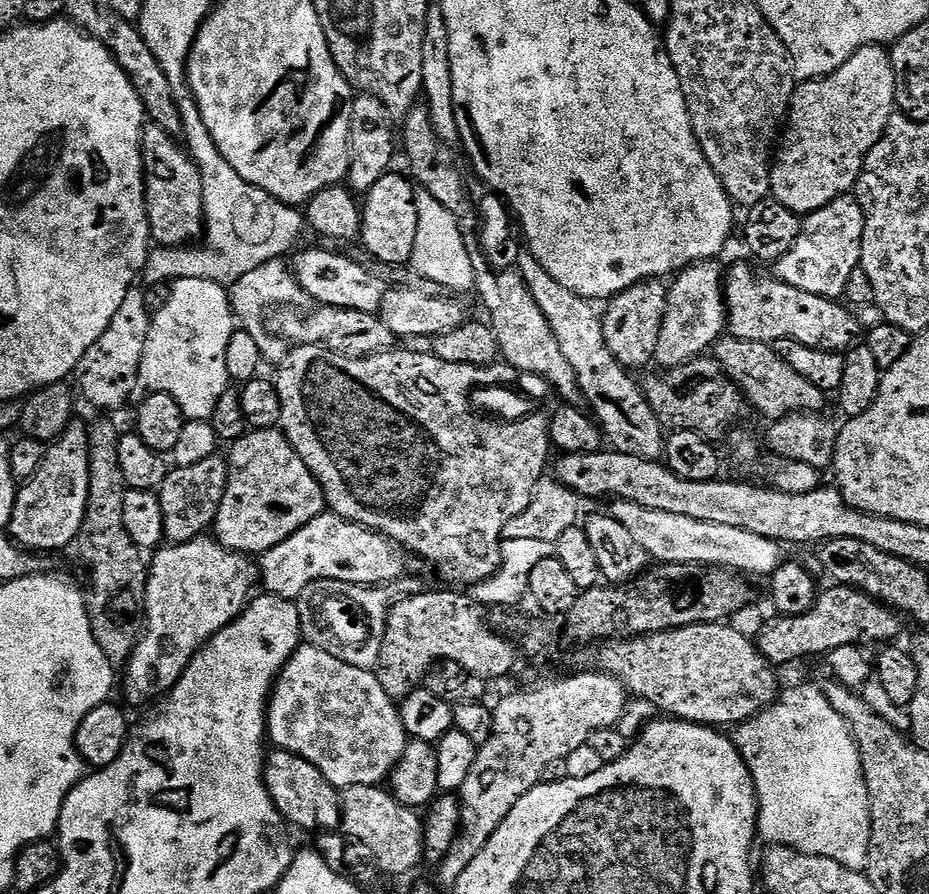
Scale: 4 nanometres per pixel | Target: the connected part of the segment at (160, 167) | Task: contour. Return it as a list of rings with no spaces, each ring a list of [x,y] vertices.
[[[148,122],[145,123],[142,134],[142,158],[144,159],[144,201],[148,211],[148,229],[152,231],[152,240],[161,248],[174,249],[179,249],[180,244],[191,245],[199,241],[206,223],[202,198],[202,174],[195,160],[188,155],[187,147],[177,137],[162,130],[162,126]]]

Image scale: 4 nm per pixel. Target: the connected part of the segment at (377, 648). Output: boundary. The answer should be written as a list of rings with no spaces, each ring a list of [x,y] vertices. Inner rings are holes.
[[[408,579],[399,581],[400,592],[396,586],[361,586],[337,580],[315,580],[295,601],[303,639],[326,650],[326,654],[334,654],[334,658],[342,658],[342,662],[350,662],[350,666],[375,669],[380,662],[388,609],[401,597],[416,596],[422,591],[422,584]]]

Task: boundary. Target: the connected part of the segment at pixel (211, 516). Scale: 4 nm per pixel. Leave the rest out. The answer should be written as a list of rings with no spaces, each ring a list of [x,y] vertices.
[[[218,454],[193,466],[173,467],[158,490],[164,520],[164,538],[171,544],[181,544],[207,533],[215,525],[227,485],[227,459]]]

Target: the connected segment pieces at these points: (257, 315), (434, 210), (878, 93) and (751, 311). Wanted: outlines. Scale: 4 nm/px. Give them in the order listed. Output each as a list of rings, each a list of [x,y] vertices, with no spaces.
[[[283,259],[266,262],[262,266],[258,266],[258,270],[250,270],[250,274],[242,274],[242,278],[238,278],[238,282],[230,285],[232,310],[239,327],[247,331],[251,338],[258,342],[262,361],[270,362],[272,366],[279,365],[280,361],[288,356],[290,348],[279,335],[273,334],[271,336],[268,333],[268,328],[264,325],[268,311],[271,308],[278,308],[277,310],[291,309],[293,306],[300,306],[300,303],[305,303],[306,300],[302,286],[296,281],[291,267],[284,263]]]
[[[423,190],[417,191],[416,205],[418,206],[418,238],[414,238],[414,254],[410,261],[420,276],[425,276],[432,284],[441,284],[449,288],[449,293],[471,293],[476,286],[474,266],[470,266],[470,254],[466,254],[466,242],[462,242],[462,234],[458,230],[458,222],[442,207],[442,202],[434,202],[430,194]]]
[[[882,44],[862,46],[862,50],[855,52],[850,62],[838,66],[834,74],[797,83],[773,157],[768,181],[771,197],[787,209],[805,216],[828,205],[834,198],[847,195],[860,177],[866,154],[874,150],[874,146],[884,137],[886,126],[896,111],[894,66],[889,49]]]
[[[736,264],[732,269],[727,269],[724,277],[724,306],[727,331],[734,338],[746,342],[775,345],[777,340],[793,340],[802,342],[802,346],[810,346],[814,350],[844,354],[857,347],[862,340],[862,329],[851,307],[845,306],[840,300],[822,298],[818,294],[806,294],[806,290],[798,290],[786,282],[777,280],[775,275],[759,276],[748,264]]]

